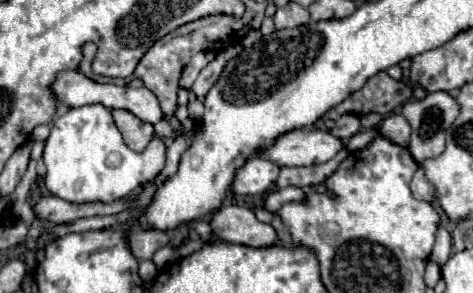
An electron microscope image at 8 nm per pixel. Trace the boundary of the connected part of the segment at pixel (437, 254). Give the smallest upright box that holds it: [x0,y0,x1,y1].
[430,226,452,266]

